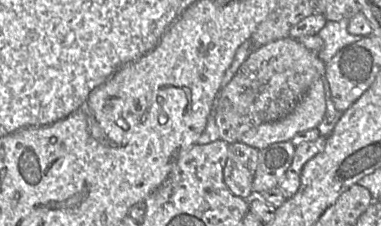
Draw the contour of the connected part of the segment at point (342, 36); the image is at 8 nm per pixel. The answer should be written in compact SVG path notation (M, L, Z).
M344 18L339 21L327 21L318 35L324 41L323 48L318 56L327 63L342 48L357 42L362 36L350 34L348 24L350 19Z

